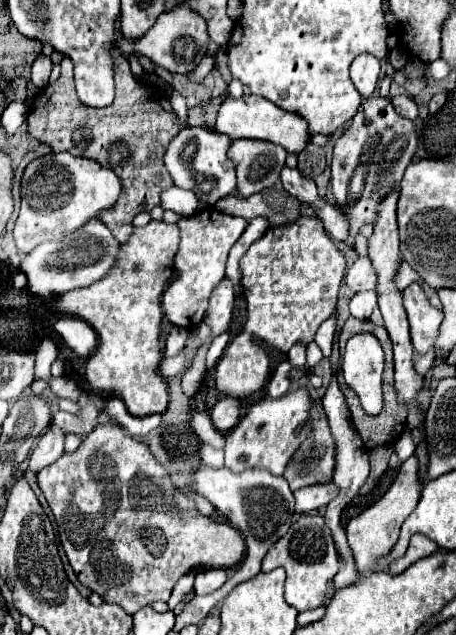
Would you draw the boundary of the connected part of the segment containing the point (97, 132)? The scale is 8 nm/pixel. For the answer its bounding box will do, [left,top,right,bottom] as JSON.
[28,59,180,243]

